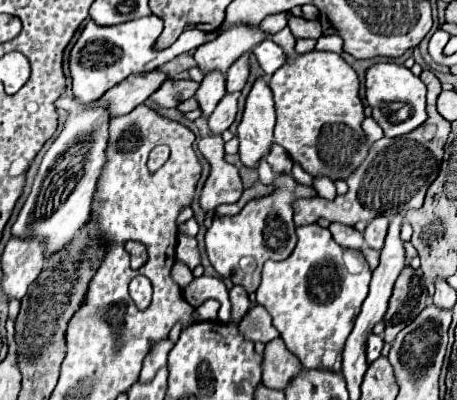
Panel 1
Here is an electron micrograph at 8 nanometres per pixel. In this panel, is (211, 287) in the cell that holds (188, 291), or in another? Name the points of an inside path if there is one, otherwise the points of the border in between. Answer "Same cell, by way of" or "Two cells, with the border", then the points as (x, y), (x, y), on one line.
Same cell, by way of (200, 287)

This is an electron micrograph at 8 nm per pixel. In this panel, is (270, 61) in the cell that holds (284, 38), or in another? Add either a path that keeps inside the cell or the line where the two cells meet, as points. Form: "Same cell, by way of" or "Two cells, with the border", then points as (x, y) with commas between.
Two cells, with the border (268, 39), (271, 39), (273, 40), (273, 42), (275, 42), (275, 44), (278, 44), (285, 51), (285, 54), (288, 57)

